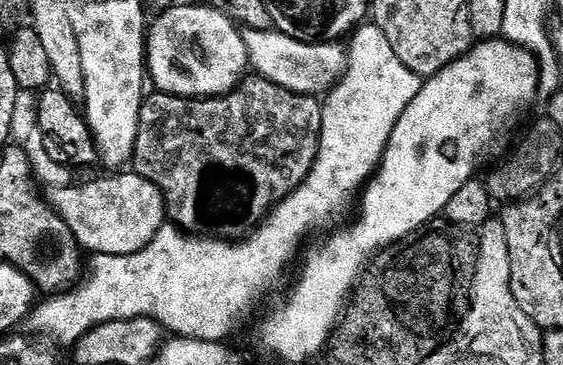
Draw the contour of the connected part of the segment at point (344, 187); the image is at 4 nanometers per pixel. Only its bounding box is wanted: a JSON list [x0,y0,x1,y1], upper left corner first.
[22,24,422,344]

